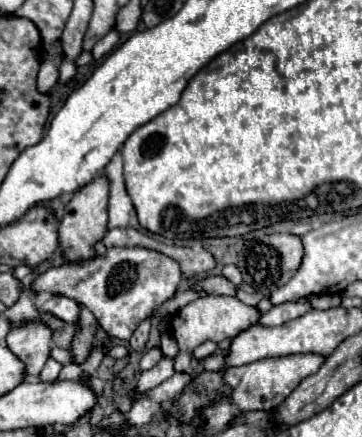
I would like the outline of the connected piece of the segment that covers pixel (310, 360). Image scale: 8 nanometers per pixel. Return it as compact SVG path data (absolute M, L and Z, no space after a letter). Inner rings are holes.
M290 354L282 358L262 358L250 364L232 366L224 370L226 384L232 386L230 400L238 406L238 410L270 410L276 408L280 402L284 402L292 390L310 374L316 374L326 358L320 354Z

